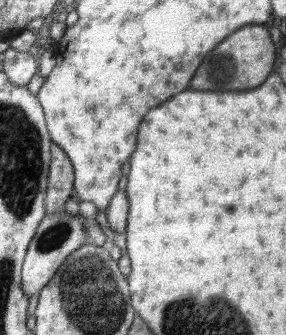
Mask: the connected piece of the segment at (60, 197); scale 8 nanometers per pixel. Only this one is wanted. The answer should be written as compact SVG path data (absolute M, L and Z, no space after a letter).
M56 143L50 147L50 169L45 197L46 214L61 212L65 201L74 198L74 168L69 157Z

